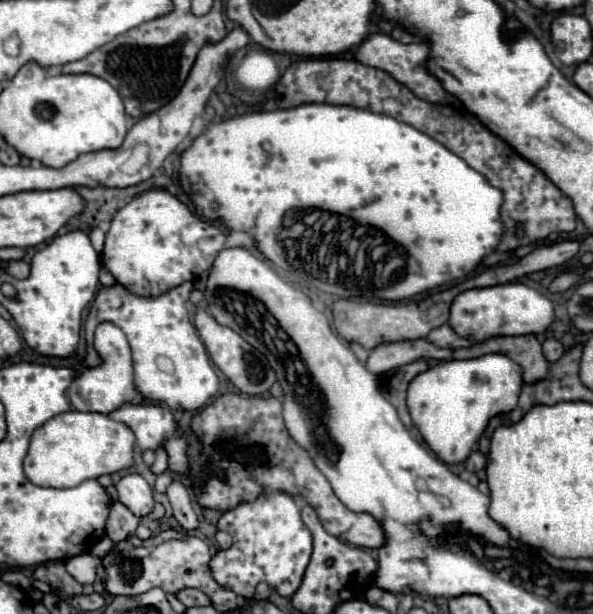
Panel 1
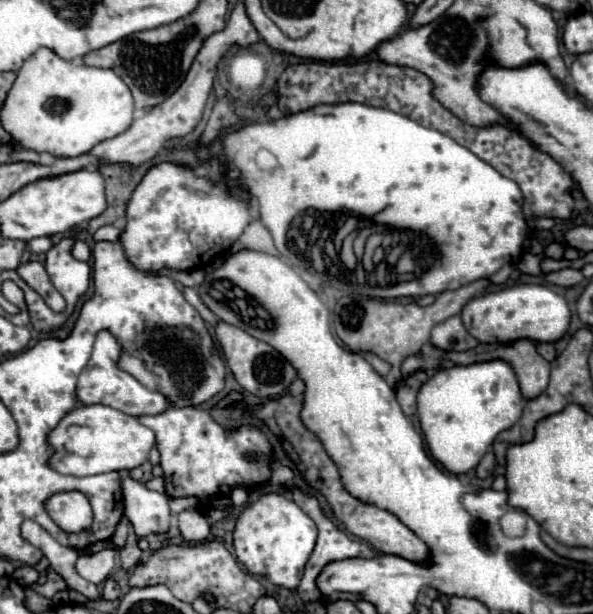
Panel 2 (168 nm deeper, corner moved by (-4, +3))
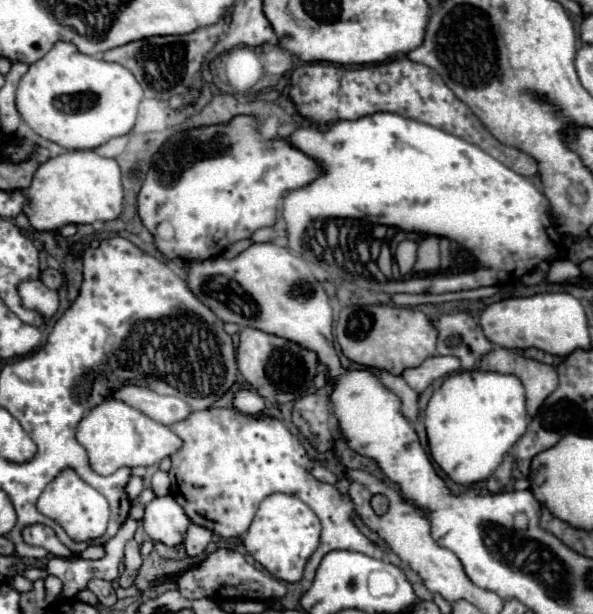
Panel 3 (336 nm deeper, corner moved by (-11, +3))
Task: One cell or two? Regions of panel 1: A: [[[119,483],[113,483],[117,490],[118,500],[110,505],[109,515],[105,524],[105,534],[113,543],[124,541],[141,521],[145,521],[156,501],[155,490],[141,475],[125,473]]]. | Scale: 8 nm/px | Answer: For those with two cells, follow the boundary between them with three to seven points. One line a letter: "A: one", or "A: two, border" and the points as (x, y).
A: two, border (118, 500), (135, 514), (144, 516)

